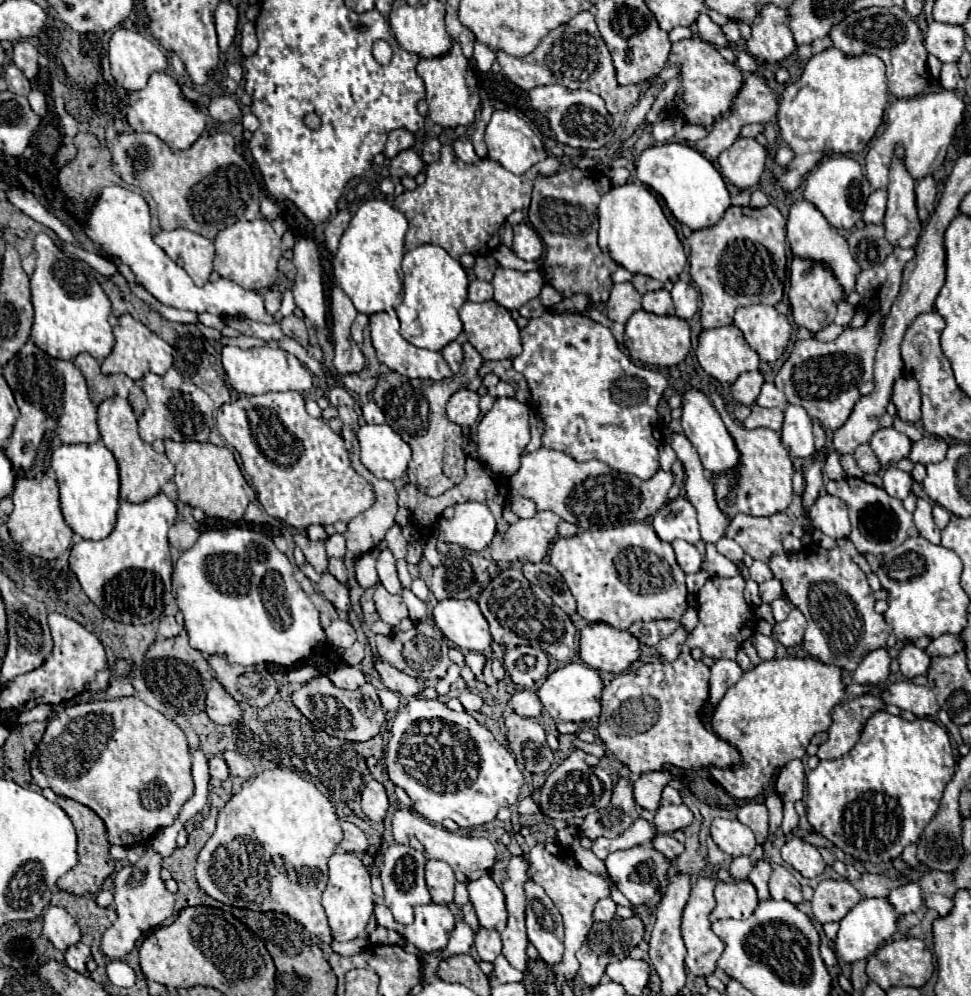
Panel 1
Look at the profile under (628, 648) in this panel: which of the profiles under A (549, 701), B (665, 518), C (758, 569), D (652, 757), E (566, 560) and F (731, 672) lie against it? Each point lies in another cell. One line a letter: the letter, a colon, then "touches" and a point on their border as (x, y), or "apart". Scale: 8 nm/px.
A: touches (590, 666)
B: apart
C: apart
D: touches (623, 671)
E: touches (609, 624)
F: apart

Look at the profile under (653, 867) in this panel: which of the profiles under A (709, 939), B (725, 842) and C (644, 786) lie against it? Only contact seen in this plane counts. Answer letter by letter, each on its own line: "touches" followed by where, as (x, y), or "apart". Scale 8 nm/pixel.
A: apart
B: apart
C: apart

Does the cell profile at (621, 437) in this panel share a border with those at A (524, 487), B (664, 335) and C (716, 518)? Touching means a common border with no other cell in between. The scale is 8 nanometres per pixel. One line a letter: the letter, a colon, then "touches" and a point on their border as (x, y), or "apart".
A: touches (600, 460)
B: touches (636, 362)
C: touches (662, 435)

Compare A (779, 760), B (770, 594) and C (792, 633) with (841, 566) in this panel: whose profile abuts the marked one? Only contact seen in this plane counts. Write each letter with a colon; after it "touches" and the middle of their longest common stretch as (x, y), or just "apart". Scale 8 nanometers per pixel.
A: touches (828, 663)
B: touches (781, 584)
C: touches (806, 621)

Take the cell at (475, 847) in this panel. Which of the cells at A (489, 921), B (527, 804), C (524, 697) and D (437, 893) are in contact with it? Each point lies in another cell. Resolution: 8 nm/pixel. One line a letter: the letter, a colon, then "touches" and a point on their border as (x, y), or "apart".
A: touches (478, 878)
B: apart
C: apart
D: touches (447, 864)

